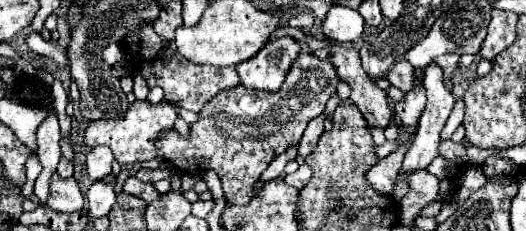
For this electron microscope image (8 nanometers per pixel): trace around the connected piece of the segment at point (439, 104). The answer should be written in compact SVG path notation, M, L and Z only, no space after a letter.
M428 66L426 72L424 72L424 86L426 86L426 94L428 94L428 104L426 104L426 110L420 118L420 124L418 124L418 132L412 140L412 146L408 148L406 156L404 156L404 162L402 162L402 168L400 168L400 176L404 178L404 182L408 182L408 174L414 172L414 170L424 170L432 164L432 160L438 156L438 144L440 144L440 130L444 128L446 124L446 118L450 116L452 112L452 106L454 106L454 96L450 94L450 90L446 90L444 82L442 82L442 68L440 66Z

